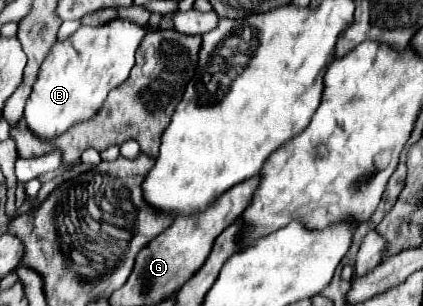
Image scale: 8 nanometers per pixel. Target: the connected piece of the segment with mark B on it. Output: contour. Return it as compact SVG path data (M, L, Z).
M112 19L104 25L82 25L66 41L56 41L52 53L46 55L38 81L26 103L24 119L40 139L54 139L80 119L90 119L98 113L108 93L128 79L134 67L134 53L140 47L146 31L130 19Z

